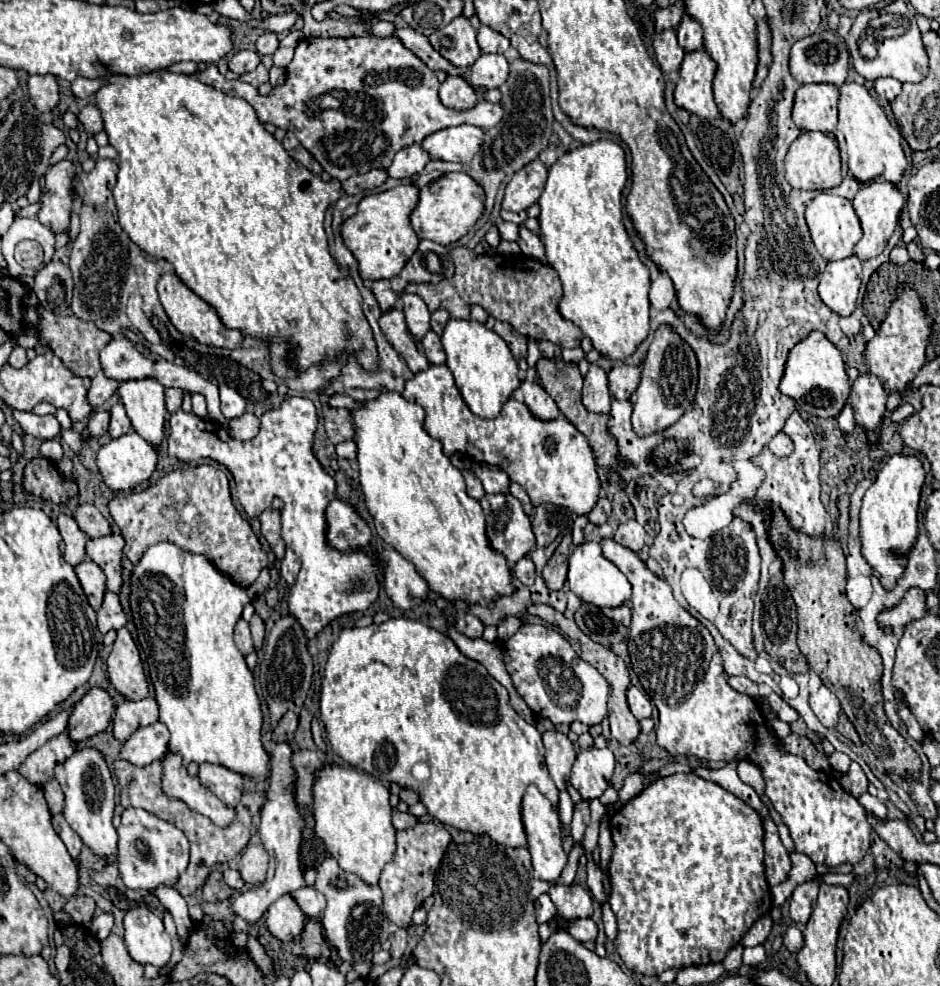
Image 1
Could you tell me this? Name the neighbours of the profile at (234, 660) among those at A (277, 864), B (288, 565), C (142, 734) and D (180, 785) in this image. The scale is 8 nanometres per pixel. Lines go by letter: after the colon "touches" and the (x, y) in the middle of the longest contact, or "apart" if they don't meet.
A: touches (270, 763)
B: apart
C: touches (168, 733)
D: touches (181, 756)

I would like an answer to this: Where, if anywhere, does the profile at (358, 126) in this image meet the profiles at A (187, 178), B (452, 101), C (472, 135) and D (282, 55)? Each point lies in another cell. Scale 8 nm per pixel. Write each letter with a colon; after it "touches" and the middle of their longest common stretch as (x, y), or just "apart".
A: touches (231, 96)
B: touches (450, 107)
C: touches (453, 126)
D: touches (291, 59)

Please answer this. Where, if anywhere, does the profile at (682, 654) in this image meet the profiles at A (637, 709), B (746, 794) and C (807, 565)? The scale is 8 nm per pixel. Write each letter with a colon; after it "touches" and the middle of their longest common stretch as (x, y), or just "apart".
A: touches (649, 697)
B: touches (730, 759)
C: apart

